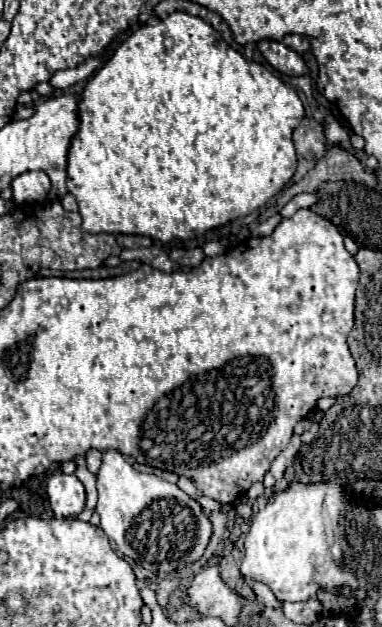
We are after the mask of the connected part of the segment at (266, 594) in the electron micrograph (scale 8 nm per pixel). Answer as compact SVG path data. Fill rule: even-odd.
M253 582L253 590L257 594L257 600L263 602L269 608L281 608L281 602L275 598L275 594L271 592L271 588L263 582Z

